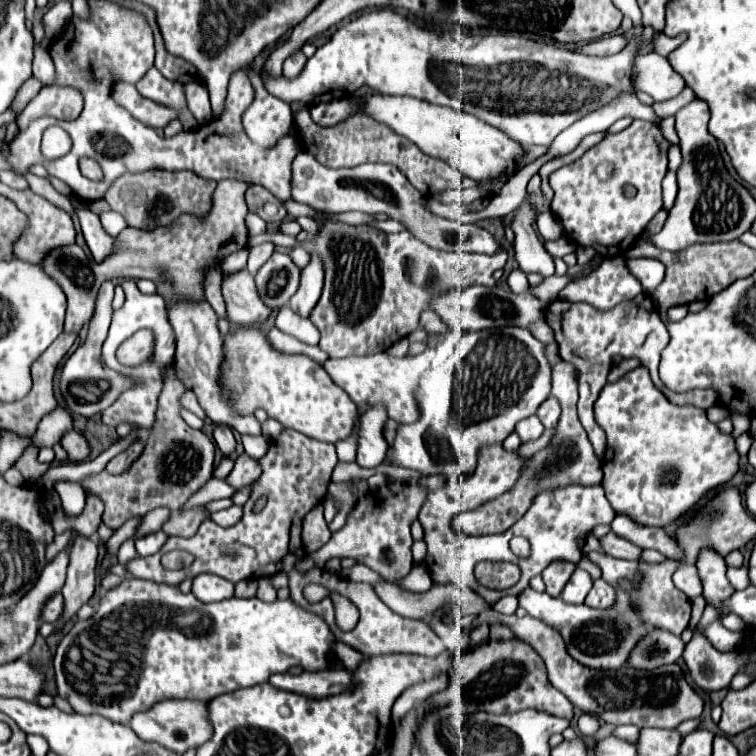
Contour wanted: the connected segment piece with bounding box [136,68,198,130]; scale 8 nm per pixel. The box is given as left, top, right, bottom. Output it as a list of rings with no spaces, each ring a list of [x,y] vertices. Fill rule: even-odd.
[[[150,68],[150,70],[136,82],[136,88],[138,88],[138,92],[140,92],[142,96],[146,96],[146,98],[150,98],[150,100],[156,100],[158,104],[166,104],[166,106],[170,106],[172,110],[176,108],[184,130],[192,130],[192,128],[196,130],[196,128],[198,128],[196,118],[190,114],[190,110],[188,110],[188,106],[186,106],[186,98],[184,98],[184,88],[182,88],[182,84],[170,82],[170,80],[166,80],[156,68]]]

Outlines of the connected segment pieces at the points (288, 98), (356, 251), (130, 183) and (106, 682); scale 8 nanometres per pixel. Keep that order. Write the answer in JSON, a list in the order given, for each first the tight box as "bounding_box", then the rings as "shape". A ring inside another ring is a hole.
[{"bounding_box":[260,8,638,146],"shape":[[[384,8],[346,22],[306,60],[296,78],[274,78],[264,70],[260,78],[264,88],[286,104],[304,102],[312,106],[312,102],[320,104],[330,98],[352,96],[366,84],[380,94],[412,96],[478,116],[522,146],[550,146],[576,120],[618,94],[632,92],[630,68],[638,46],[638,42],[632,42],[616,56],[592,58],[522,36],[472,36],[460,24],[446,32],[426,30],[410,18]]]},{"bounding_box":[310,222,506,358],"shape":[[[320,222],[320,232],[314,236],[310,252],[320,254],[326,270],[324,290],[318,304],[310,312],[310,320],[320,330],[320,348],[330,358],[366,356],[388,350],[394,342],[420,328],[420,314],[428,310],[428,300],[432,300],[432,296],[438,296],[450,288],[466,288],[468,284],[484,284],[492,288],[492,274],[506,264],[504,248],[500,248],[494,256],[442,252],[416,240],[406,230],[398,234],[384,234],[376,228],[348,226],[342,222]]]},{"bounding_box":[104,170,217,230],"shape":[[[146,170],[142,174],[122,174],[116,178],[104,194],[104,200],[110,204],[112,210],[120,212],[128,226],[154,230],[158,226],[166,226],[172,222],[172,216],[184,212],[196,212],[204,216],[210,206],[212,192],[216,189],[217,182],[206,180],[190,170],[182,172],[164,172],[164,170]],[[172,202],[172,212],[170,212]]]},{"bounding_box":[54,578,336,724],"shape":[[[128,578],[106,592],[100,608],[88,620],[74,622],[72,630],[58,644],[54,672],[58,694],[78,714],[100,714],[112,722],[128,724],[136,712],[146,712],[168,698],[212,700],[236,688],[268,682],[272,674],[286,672],[300,664],[306,670],[326,670],[336,638],[320,616],[296,606],[290,598],[266,604],[258,598],[230,598],[204,604],[192,594],[182,594],[176,586],[150,580]]]}]

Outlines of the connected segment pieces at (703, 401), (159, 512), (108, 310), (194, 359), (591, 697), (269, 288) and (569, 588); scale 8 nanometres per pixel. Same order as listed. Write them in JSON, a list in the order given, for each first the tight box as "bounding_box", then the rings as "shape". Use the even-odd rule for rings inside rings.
[{"bounding_box":[544,292,718,460],"shape":[[[644,292],[640,296],[636,296],[636,300],[628,300],[624,304],[618,304],[616,308],[606,310],[606,312],[596,310],[588,304],[580,304],[580,302],[578,304],[572,304],[566,300],[550,302],[544,312],[544,318],[546,318],[546,324],[554,330],[554,340],[558,344],[560,358],[564,362],[572,364],[578,372],[578,394],[580,394],[578,416],[580,416],[584,430],[588,432],[588,438],[594,446],[598,460],[602,460],[602,454],[606,450],[606,436],[604,436],[604,430],[594,420],[594,402],[606,384],[614,356],[638,358],[642,362],[642,366],[646,366],[650,370],[650,376],[652,376],[652,382],[656,384],[656,388],[660,388],[668,396],[668,400],[678,406],[692,404],[692,406],[706,410],[718,402],[718,392],[714,392],[714,390],[672,392],[670,388],[666,388],[660,382],[660,378],[658,378],[660,352],[666,348],[670,336],[668,336],[666,326],[660,322],[660,316],[658,316],[658,310],[656,310],[652,298]]]},{"bounding_box":[136,508,170,538],"shape":[[[156,508],[156,510],[152,510],[150,514],[146,514],[146,516],[144,516],[144,520],[142,520],[140,528],[138,528],[136,538],[140,538],[140,536],[146,536],[146,534],[150,534],[150,532],[160,530],[160,528],[162,528],[162,524],[164,524],[168,518],[170,518],[170,510],[168,510],[168,508]]]},{"bounding_box":[60,280,130,416],"shape":[[[108,280],[100,286],[98,296],[96,296],[96,308],[94,308],[94,316],[88,324],[88,336],[84,340],[82,346],[78,346],[78,350],[66,360],[64,368],[62,368],[62,378],[60,378],[60,392],[66,400],[66,406],[70,412],[78,412],[82,416],[94,416],[104,412],[108,406],[112,406],[116,402],[116,398],[130,388],[130,380],[116,374],[114,370],[106,368],[102,362],[102,344],[106,340],[110,322],[112,322],[112,298],[114,298],[114,284]],[[98,380],[108,380],[110,388],[106,392],[102,392],[96,382]]]},{"bounding_box":[168,300,260,434],"shape":[[[180,300],[176,304],[168,304],[168,318],[170,324],[176,332],[176,354],[174,354],[174,368],[178,376],[182,378],[184,386],[192,390],[198,398],[200,408],[206,412],[206,416],[218,424],[218,422],[228,422],[238,434],[260,434],[260,422],[254,416],[236,416],[232,408],[222,400],[220,396],[220,386],[218,386],[218,372],[222,364],[222,352],[224,352],[224,340],[222,334],[218,332],[218,316],[212,310],[212,306],[206,300],[200,302],[190,302],[190,300]]]},{"bounding_box":[460,608,704,728],"shape":[[[490,608],[488,612],[480,612],[470,626],[466,626],[460,632],[462,648],[470,646],[470,634],[480,624],[506,624],[516,634],[516,638],[528,642],[536,652],[540,652],[546,670],[548,680],[558,688],[574,706],[578,706],[582,712],[592,714],[604,722],[610,724],[634,724],[638,728],[652,726],[652,728],[676,728],[684,720],[698,718],[704,708],[704,700],[696,694],[696,690],[686,682],[682,670],[678,664],[672,666],[660,666],[656,670],[634,670],[634,668],[618,668],[618,670],[592,670],[588,666],[582,666],[580,662],[572,660],[564,648],[562,636],[550,628],[548,624],[534,620],[532,616],[504,616]]]},{"bounding_box":[256,252,300,310],"shape":[[[274,252],[274,256],[256,272],[258,296],[270,310],[278,310],[288,304],[292,294],[298,290],[300,268],[290,260],[288,254]]]},{"bounding_box":[560,568,593,604],"shape":[[[576,568],[574,574],[570,576],[568,584],[564,587],[560,597],[571,604],[583,604],[586,594],[590,592],[593,585],[593,580],[588,572]]]}]

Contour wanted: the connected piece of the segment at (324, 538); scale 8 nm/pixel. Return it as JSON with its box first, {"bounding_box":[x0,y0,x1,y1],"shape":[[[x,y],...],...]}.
{"bounding_box":[302,504,332,552],"shape":[[[318,504],[314,510],[310,510],[304,518],[304,528],[302,528],[302,542],[306,552],[316,552],[330,540],[332,532],[328,530],[328,524],[322,514],[322,504]]]}

